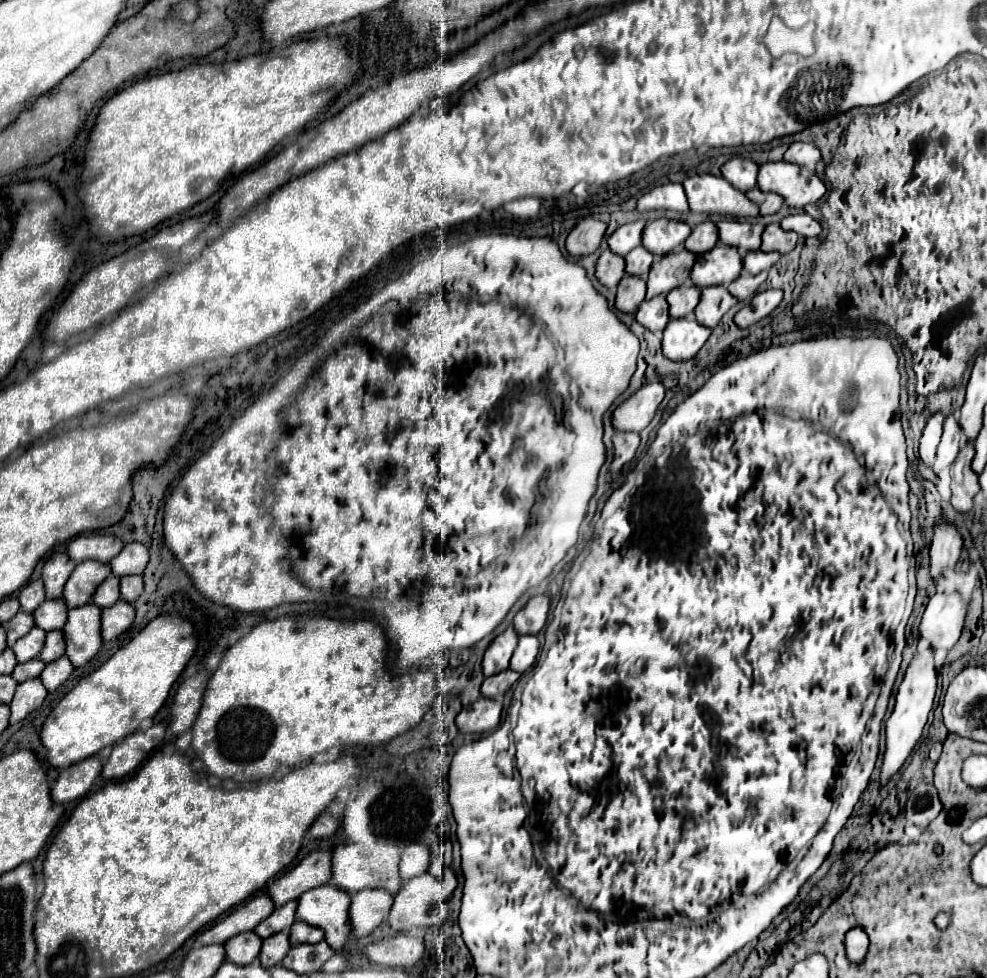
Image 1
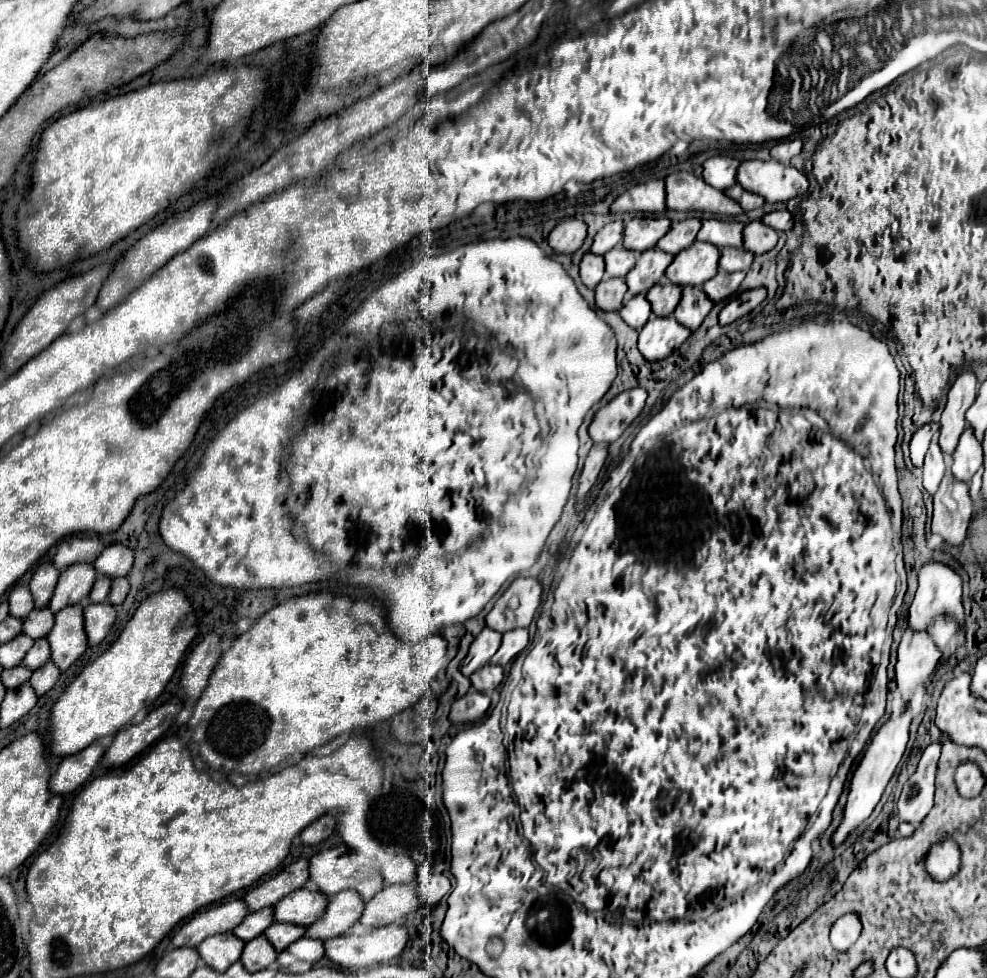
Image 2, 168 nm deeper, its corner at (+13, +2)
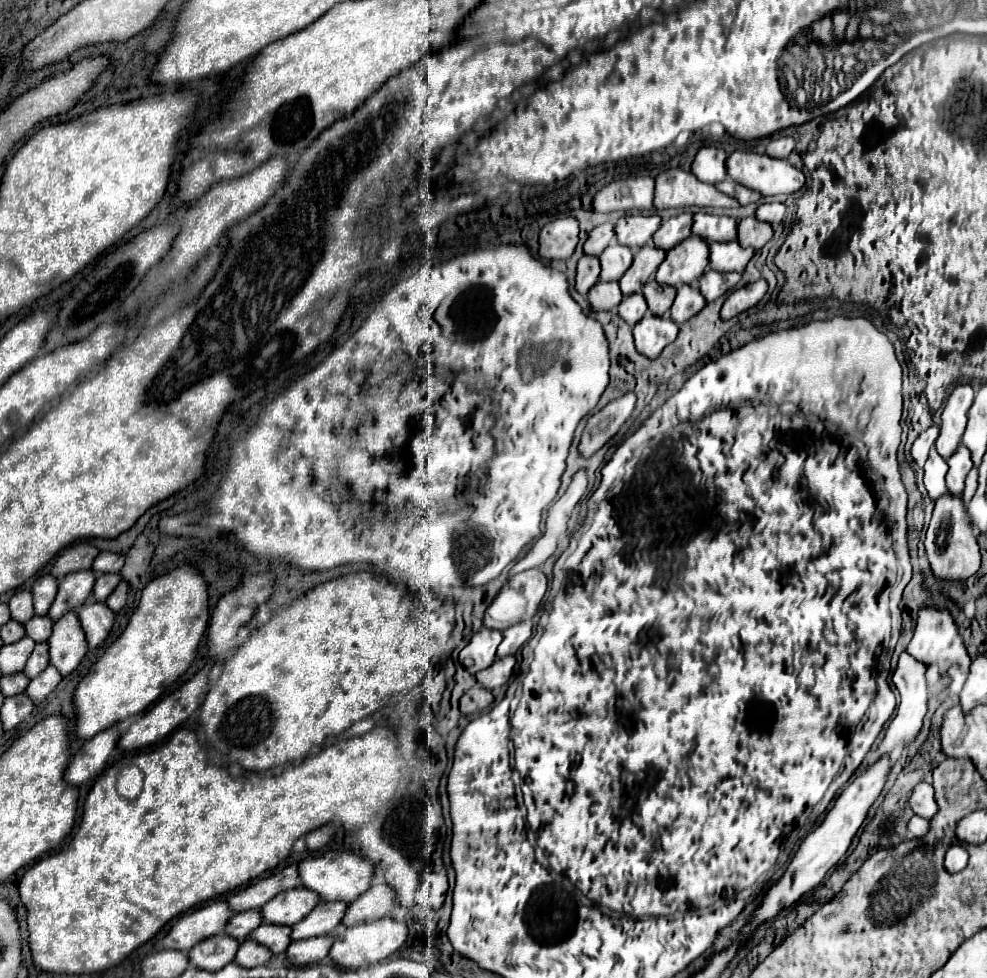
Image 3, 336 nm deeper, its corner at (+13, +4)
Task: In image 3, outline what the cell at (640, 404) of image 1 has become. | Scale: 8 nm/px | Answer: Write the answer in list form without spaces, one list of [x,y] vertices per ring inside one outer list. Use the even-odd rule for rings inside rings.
[[[624,393],[622,397],[610,401],[606,407],[602,407],[598,413],[594,413],[580,439],[580,453],[584,457],[594,455],[604,443],[608,443],[620,427],[630,419],[632,411],[636,407],[636,393]]]

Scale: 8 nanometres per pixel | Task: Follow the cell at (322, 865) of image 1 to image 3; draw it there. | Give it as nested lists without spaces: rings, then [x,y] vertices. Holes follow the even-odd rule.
[[[292,863],[288,865],[284,871],[272,875],[272,877],[266,877],[242,891],[238,891],[236,895],[232,895],[228,899],[228,905],[234,913],[240,913],[240,911],[248,911],[248,909],[260,909],[262,905],[266,905],[274,895],[282,893],[282,891],[288,891],[288,889],[294,889],[300,885],[300,877],[298,877],[298,865]]]

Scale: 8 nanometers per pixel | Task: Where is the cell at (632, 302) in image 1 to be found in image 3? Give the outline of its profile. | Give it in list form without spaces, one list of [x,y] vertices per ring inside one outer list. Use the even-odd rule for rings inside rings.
[[[598,281],[588,293],[588,301],[594,311],[610,311],[620,305],[622,291],[616,281],[610,281],[610,283]]]

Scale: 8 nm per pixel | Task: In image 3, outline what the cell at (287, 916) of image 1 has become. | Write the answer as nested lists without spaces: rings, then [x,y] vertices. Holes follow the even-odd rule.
[[[250,909],[250,911],[242,911],[234,915],[226,925],[226,933],[238,941],[244,941],[260,925],[262,925],[260,909]]]

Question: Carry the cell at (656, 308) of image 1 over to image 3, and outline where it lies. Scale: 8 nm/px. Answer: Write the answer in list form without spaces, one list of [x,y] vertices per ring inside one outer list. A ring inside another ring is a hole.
[[[634,293],[630,297],[624,297],[620,307],[618,307],[618,315],[630,325],[634,327],[646,313],[646,301],[644,301],[644,295],[642,293]]]

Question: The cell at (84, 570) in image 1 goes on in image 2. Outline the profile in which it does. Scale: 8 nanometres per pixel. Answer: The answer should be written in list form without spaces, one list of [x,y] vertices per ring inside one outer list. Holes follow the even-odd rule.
[[[78,563],[78,565],[70,565],[68,569],[64,569],[60,573],[58,587],[50,601],[50,611],[58,613],[62,607],[76,605],[82,599],[86,599],[94,585],[94,579],[96,579],[96,571],[92,565]]]

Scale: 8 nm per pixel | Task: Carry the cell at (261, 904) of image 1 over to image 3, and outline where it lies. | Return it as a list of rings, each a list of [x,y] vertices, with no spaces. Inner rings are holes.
[[[218,901],[218,903],[206,905],[194,913],[184,915],[164,937],[162,943],[166,949],[190,951],[198,941],[224,931],[230,917],[232,917],[232,911],[226,903]]]

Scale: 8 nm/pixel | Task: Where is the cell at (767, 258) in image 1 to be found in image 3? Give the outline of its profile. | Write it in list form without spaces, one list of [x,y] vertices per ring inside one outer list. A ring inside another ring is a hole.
[[[738,241],[728,243],[712,243],[710,245],[710,267],[718,269],[722,273],[738,271],[742,273],[752,259],[754,249],[744,249],[738,245]]]

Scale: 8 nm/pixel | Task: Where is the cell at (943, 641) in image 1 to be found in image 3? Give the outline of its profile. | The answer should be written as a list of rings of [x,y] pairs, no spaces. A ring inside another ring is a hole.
[[[906,651],[900,655],[898,659],[898,667],[892,675],[892,683],[896,685],[898,693],[900,693],[900,705],[896,709],[896,717],[890,721],[890,727],[886,731],[884,741],[878,747],[878,755],[884,753],[892,753],[896,747],[900,745],[908,745],[910,741],[914,741],[914,737],[918,735],[920,727],[922,727],[922,719],[926,715],[926,703],[928,703],[928,689],[926,689],[926,665],[918,659],[914,659],[912,655],[908,655]]]

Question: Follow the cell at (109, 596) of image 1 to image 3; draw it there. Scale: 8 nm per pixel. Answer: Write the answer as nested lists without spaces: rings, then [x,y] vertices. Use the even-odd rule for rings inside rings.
[[[100,575],[94,583],[94,591],[92,591],[92,597],[96,601],[106,601],[106,597],[112,593],[112,589],[116,587],[118,583],[118,575]]]

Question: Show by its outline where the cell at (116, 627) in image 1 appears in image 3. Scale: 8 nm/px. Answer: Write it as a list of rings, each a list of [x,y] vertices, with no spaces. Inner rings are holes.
[[[98,601],[84,603],[78,609],[78,617],[80,617],[90,649],[98,647],[108,637],[114,625],[114,611],[106,603],[98,603]]]

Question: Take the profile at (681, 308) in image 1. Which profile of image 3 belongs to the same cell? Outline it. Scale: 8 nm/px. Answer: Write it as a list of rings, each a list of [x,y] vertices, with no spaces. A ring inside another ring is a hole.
[[[648,281],[642,289],[644,297],[646,297],[646,303],[648,303],[648,309],[654,313],[654,315],[664,315],[670,307],[672,307],[672,301],[676,297],[676,289],[670,287],[670,285],[660,285],[658,281]]]

